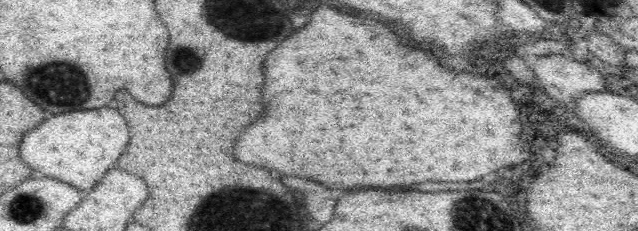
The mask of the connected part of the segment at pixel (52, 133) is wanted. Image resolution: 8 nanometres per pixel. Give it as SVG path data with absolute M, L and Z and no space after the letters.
M101 107L91 111L71 111L53 115L29 131L21 143L21 159L45 177L53 177L77 189L89 191L113 167L127 143L129 127L115 109Z

